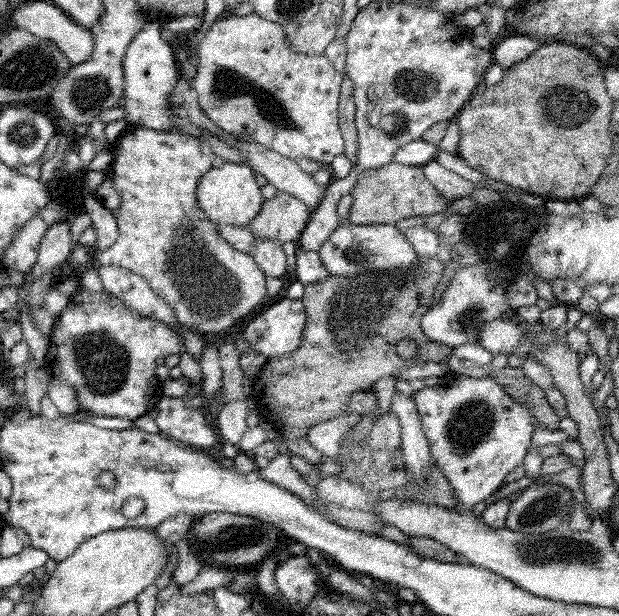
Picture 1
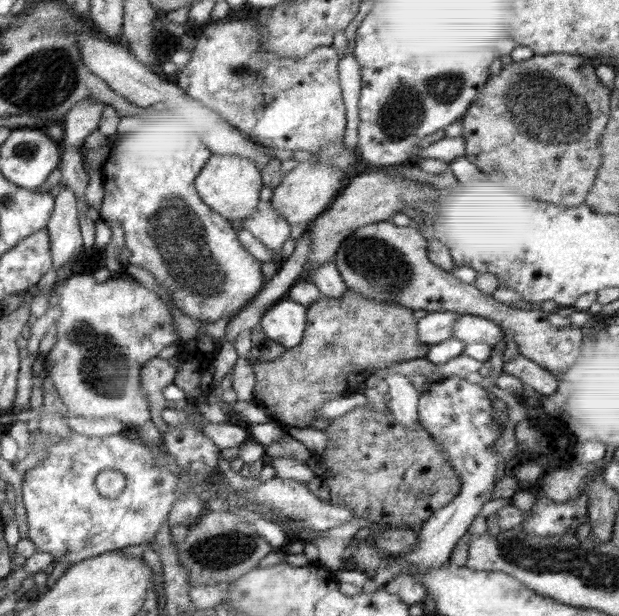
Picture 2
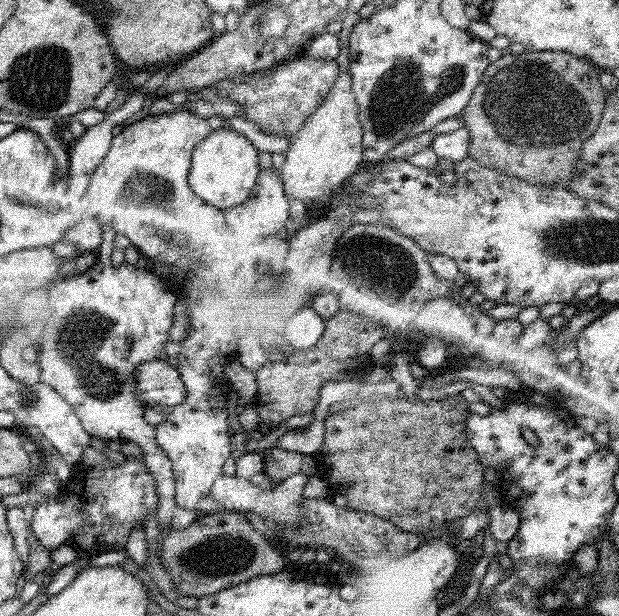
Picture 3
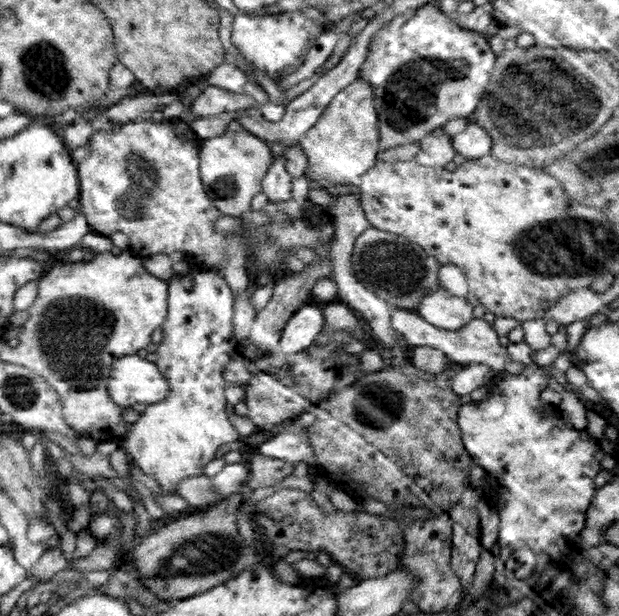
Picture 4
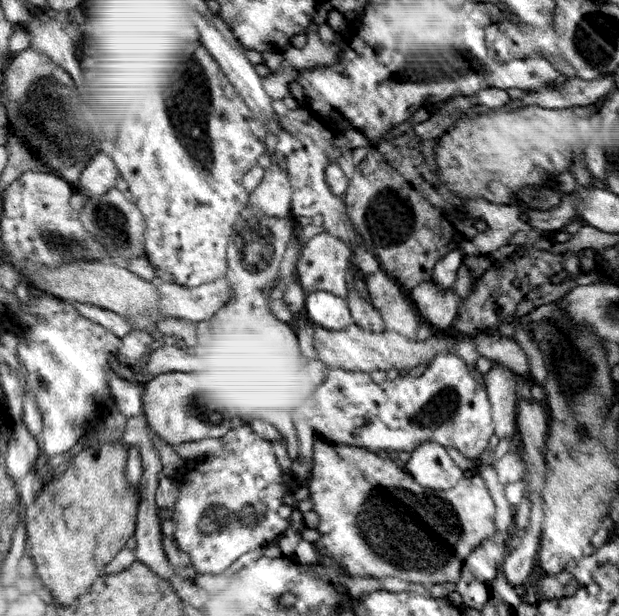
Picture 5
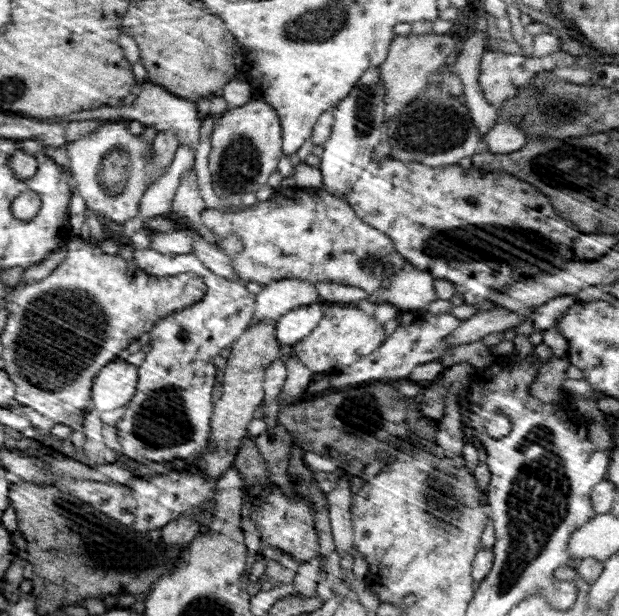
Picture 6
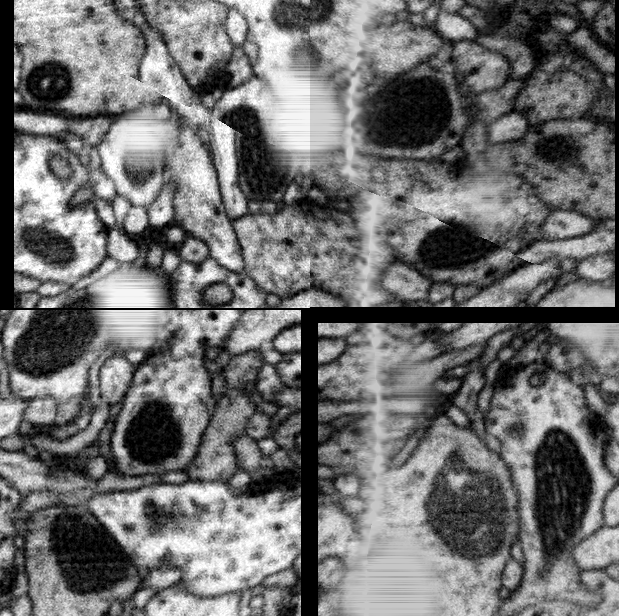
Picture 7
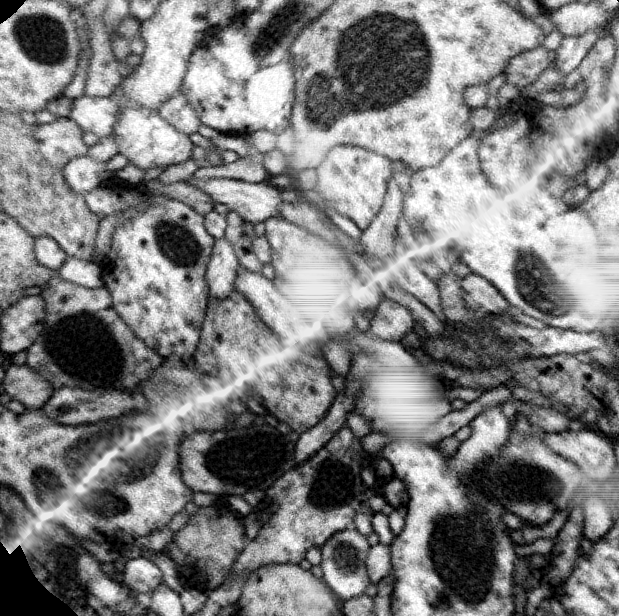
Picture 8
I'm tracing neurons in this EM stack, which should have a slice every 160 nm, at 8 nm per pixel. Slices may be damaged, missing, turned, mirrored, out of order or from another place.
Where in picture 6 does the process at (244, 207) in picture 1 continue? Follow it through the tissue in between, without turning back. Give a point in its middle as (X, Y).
(246, 147)

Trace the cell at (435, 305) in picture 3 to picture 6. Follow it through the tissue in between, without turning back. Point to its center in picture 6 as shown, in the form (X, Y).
(411, 290)

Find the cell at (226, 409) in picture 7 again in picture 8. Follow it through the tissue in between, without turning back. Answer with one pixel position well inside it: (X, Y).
(480, 295)

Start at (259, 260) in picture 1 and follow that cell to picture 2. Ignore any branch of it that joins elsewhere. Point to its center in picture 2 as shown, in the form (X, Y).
(273, 231)

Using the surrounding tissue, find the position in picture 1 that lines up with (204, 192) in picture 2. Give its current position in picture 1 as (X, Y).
(208, 191)

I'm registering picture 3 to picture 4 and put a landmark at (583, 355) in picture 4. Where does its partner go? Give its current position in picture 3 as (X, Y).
(574, 346)

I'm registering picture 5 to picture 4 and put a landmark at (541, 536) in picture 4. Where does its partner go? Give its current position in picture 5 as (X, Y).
(466, 39)

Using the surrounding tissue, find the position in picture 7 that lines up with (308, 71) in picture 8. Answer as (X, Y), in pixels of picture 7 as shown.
(505, 466)

